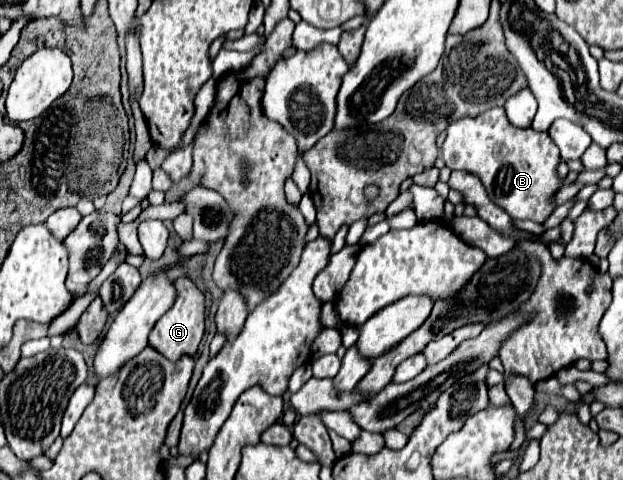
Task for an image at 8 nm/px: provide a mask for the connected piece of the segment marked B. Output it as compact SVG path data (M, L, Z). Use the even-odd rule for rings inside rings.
M489 109L483 115L477 117L463 117L459 121L453 121L447 127L447 137L441 145L441 159L451 171L467 171L481 179L485 185L485 191L489 199L499 205L511 219L531 219L539 225L545 223L545 219L555 211L555 193L561 189L563 181L557 175L557 165L561 163L559 149L549 141L547 133L537 133L531 127L529 129L517 129L509 123L505 109Z

